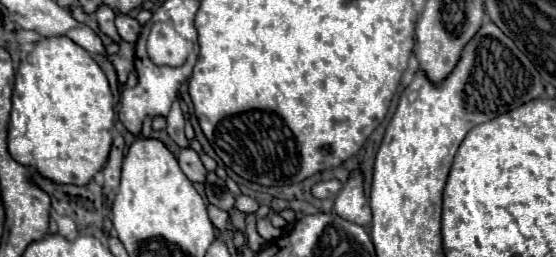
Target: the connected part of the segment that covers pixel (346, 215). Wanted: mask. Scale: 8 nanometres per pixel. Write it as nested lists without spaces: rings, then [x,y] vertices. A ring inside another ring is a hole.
[[[356,172],[350,176],[350,180],[342,186],[334,200],[332,208],[340,218],[354,222],[358,226],[370,226],[372,224],[372,212],[370,204],[364,198],[364,188],[362,188],[362,176]]]

